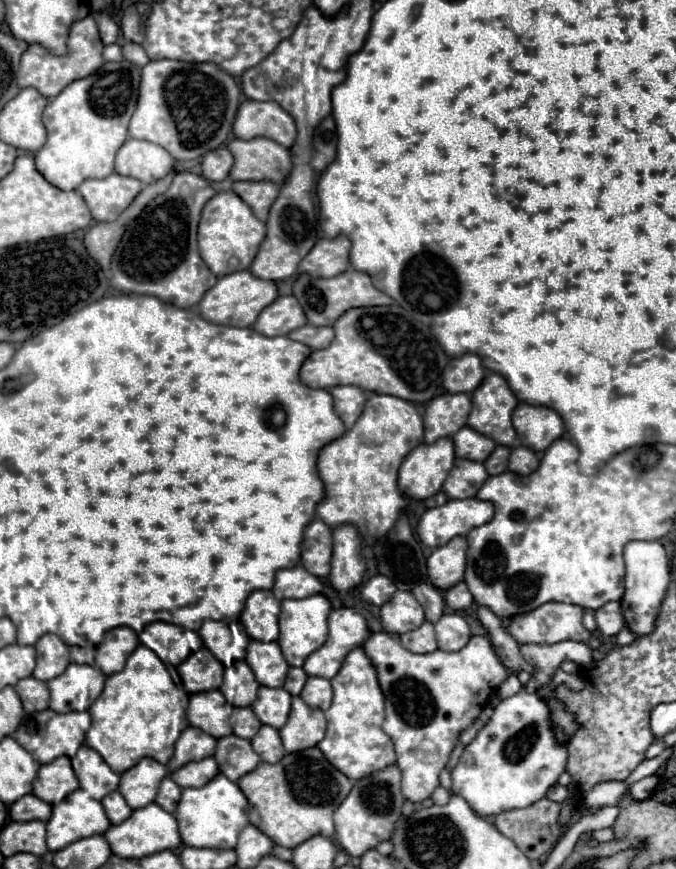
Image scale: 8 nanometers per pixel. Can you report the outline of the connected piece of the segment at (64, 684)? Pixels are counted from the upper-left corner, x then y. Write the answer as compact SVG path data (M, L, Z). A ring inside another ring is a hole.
M70 664L64 674L48 682L50 710L88 710L92 702L102 694L104 682L106 676L96 666Z

